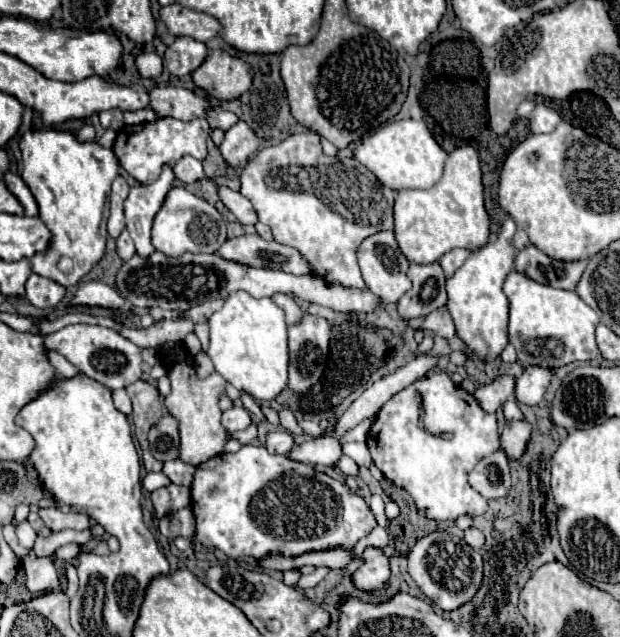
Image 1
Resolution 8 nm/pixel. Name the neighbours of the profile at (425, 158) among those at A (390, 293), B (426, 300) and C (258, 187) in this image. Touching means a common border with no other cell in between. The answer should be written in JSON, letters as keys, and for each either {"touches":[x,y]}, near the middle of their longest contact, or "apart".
{"A":"apart","B":"apart","C":{"touches":[373,174]}}

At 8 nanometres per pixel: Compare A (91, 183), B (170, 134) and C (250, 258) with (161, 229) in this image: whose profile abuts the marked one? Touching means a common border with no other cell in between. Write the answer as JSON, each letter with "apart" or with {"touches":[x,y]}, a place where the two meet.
{"A":"apart","B":"apart","C":{"touches":[221,245]}}

